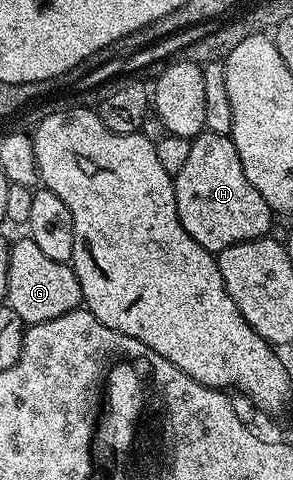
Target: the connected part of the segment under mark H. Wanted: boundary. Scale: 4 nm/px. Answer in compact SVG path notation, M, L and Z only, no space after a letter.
M203 130L193 137L186 165L172 179L180 222L208 251L217 254L236 242L255 240L271 231L272 210L260 198L260 190L248 182L244 166L240 166L240 154L236 154L229 136Z

